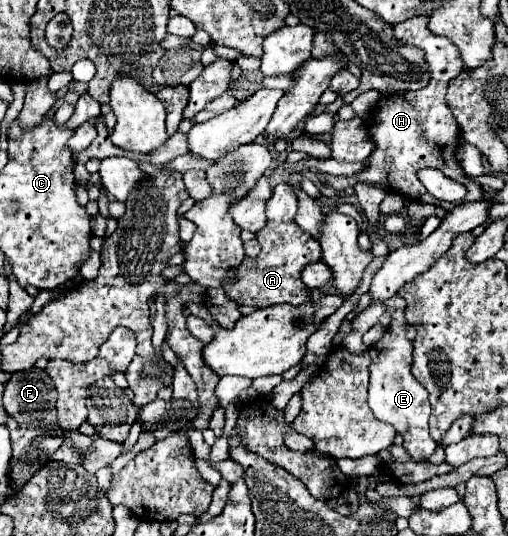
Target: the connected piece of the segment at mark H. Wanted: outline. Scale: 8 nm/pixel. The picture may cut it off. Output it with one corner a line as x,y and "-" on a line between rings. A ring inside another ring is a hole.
417,16
417,18
409,18
409,22
395,24
393,30
395,30
395,36
399,42
405,42
407,46
415,46
415,48
425,50
427,62
429,62
429,68
433,74
431,82
417,92
381,94
379,102
371,110
377,124
367,126
367,132
369,132
371,140
375,142
375,152
367,158
367,168
357,176
349,176
349,178
337,176
335,178
335,176
323,174
321,178
325,178
325,182
329,186
333,186
335,190
345,190
349,186
355,186
357,182
369,182
369,184
383,186
391,192
399,192
403,196
409,196
417,202
451,210
457,206
457,202
437,200
435,196
427,194
425,186
417,178
417,170
421,170
421,168
441,168
441,172
445,176
449,176
451,180
455,180
467,188
467,194
463,200
459,200
459,204
467,202
467,200
481,200
483,198
481,186
471,182
465,176
459,162
455,160
455,150
459,144
459,126
457,126
457,120
453,118
453,114
445,102
447,86
453,78
457,78
461,74
463,60
459,56
457,46
445,36
433,36
431,30
427,28
427,24
429,24
427,16

